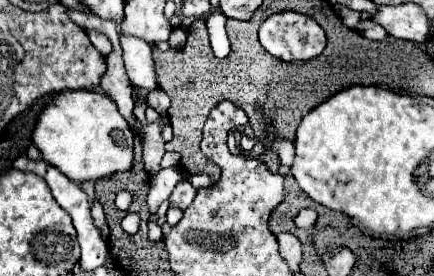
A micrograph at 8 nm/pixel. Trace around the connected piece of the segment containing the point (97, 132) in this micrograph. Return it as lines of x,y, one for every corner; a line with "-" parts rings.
93,90
59,92
39,114
31,134
43,160
73,182
99,180
115,172
127,172
133,164
133,132
119,114
115,102

